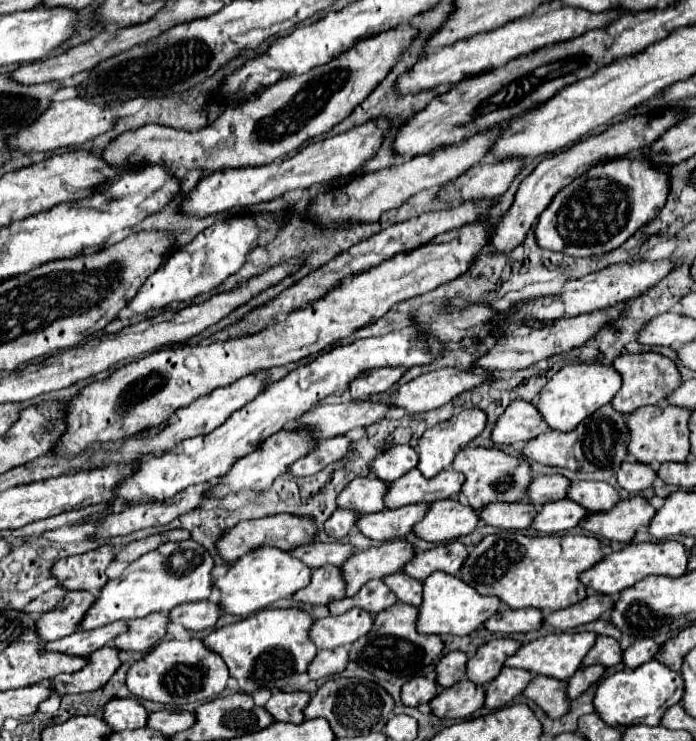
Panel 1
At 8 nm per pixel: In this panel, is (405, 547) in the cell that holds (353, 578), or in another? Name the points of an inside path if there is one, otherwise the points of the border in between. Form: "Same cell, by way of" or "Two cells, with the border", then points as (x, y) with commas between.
Same cell, by way of (375, 566)

